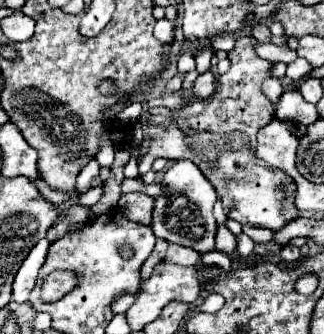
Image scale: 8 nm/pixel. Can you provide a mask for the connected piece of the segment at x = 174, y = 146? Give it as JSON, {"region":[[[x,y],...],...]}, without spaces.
{"region":[[[239,37],[235,49],[229,53],[231,69],[219,77],[219,87],[215,95],[205,101],[189,101],[177,113],[175,121],[167,127],[149,127],[151,143],[147,153],[139,159],[139,175],[145,175],[157,157],[185,157],[193,161],[211,181],[229,219],[235,219],[241,225],[257,225],[277,231],[299,217],[299,211],[295,207],[297,185],[287,173],[255,157],[253,139],[257,139],[255,135],[261,125],[273,119],[273,103],[261,91],[263,81],[271,77],[273,63],[261,59],[255,49],[255,37]]]}

